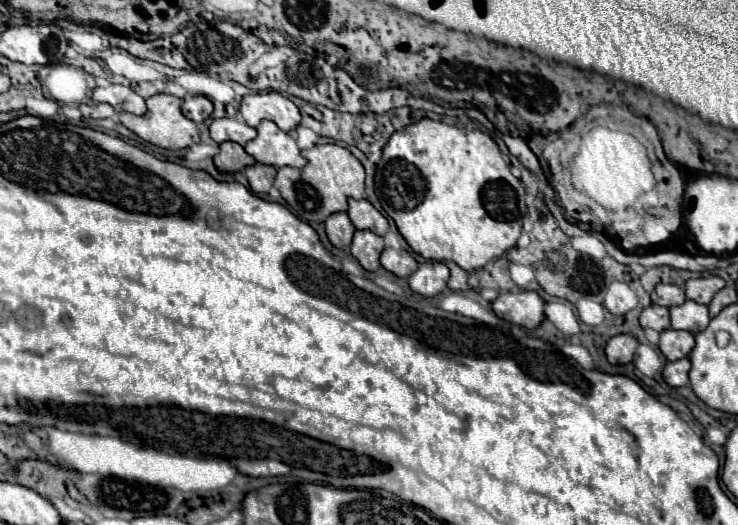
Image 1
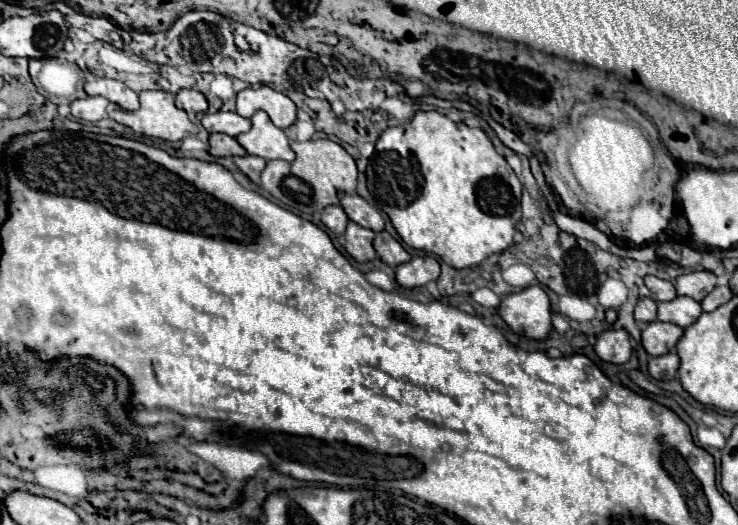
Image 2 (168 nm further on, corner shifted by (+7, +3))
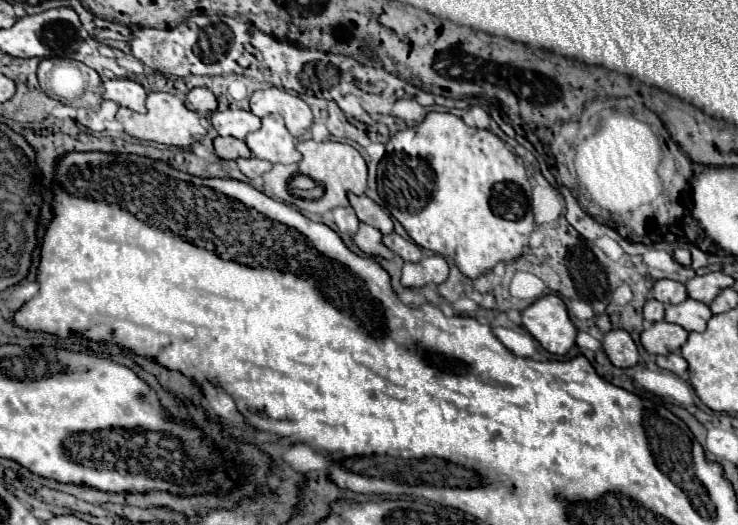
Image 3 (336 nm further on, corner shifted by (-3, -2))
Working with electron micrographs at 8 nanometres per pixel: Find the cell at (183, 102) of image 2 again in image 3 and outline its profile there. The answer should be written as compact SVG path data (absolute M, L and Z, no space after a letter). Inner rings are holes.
M196 87L188 91L186 105L200 115L210 115L212 111L216 111L218 103L216 103L216 97L206 87Z

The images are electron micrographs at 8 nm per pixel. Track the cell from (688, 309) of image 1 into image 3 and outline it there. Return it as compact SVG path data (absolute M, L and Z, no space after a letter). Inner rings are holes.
M686 299L678 305L666 305L666 321L684 327L686 331L704 331L706 321L712 317L712 311L708 305Z

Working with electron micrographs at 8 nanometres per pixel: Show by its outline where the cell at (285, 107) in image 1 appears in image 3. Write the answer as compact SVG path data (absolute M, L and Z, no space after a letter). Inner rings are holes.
M270 87L266 91L256 91L250 99L250 111L258 117L266 117L270 113L282 115L288 131L294 137L304 135L312 125L310 107L300 97L290 95L276 87Z

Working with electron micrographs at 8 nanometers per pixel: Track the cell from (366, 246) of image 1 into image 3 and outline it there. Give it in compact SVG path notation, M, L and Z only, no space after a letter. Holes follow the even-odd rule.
M360 223L358 233L354 235L354 243L360 247L360 251L364 251L366 255L372 257L384 257L384 259L392 259L394 253L390 249L386 249L386 245L382 243L382 233L376 227L370 227L366 223Z

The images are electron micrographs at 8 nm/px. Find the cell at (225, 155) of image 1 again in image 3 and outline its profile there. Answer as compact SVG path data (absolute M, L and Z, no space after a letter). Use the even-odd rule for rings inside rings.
M216 137L214 139L214 151L220 159L238 159L238 157L250 157L250 149L244 141L236 137Z

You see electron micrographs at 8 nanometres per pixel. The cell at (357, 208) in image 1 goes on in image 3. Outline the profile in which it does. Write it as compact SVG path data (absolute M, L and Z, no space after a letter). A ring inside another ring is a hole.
M348 193L348 199L350 199L350 205L352 209L356 211L356 217L376 229L380 229L380 233L392 233L394 225L392 225L392 219L382 211L380 205L376 205L370 197L366 195L360 195L356 197L354 193Z

